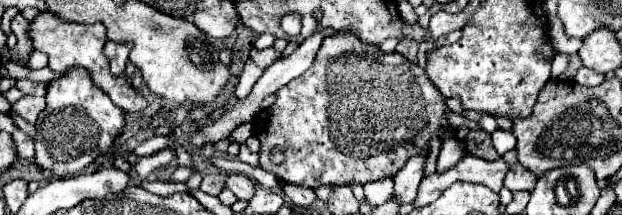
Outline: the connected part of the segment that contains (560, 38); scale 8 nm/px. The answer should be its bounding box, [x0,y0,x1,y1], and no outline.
[549,18,583,54]

